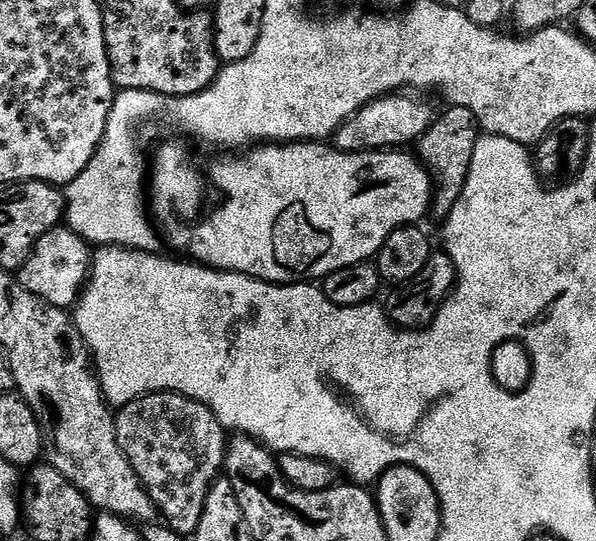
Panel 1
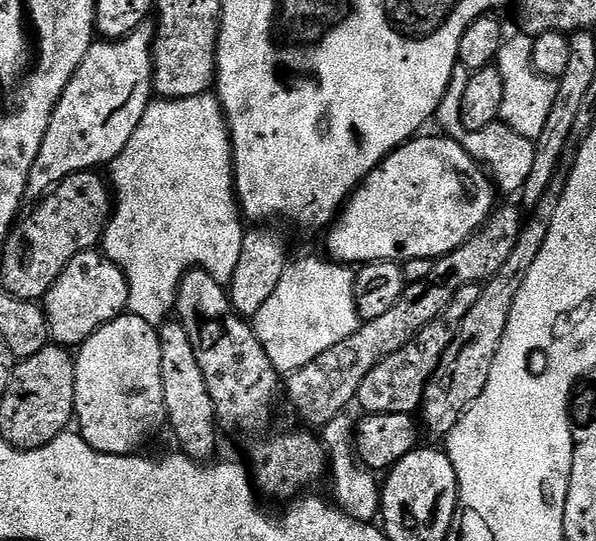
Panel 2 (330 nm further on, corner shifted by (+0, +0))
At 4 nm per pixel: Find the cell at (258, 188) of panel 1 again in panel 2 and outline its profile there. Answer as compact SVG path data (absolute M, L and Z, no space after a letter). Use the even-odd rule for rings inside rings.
M444 134L424 135L417 135L408 143L395 148L348 197L348 203L326 232L327 255L333 261L349 266L363 266L375 260L436 260L462 246L462 242L466 242L488 221L494 211L494 184L489 173L477 164L459 139Z

